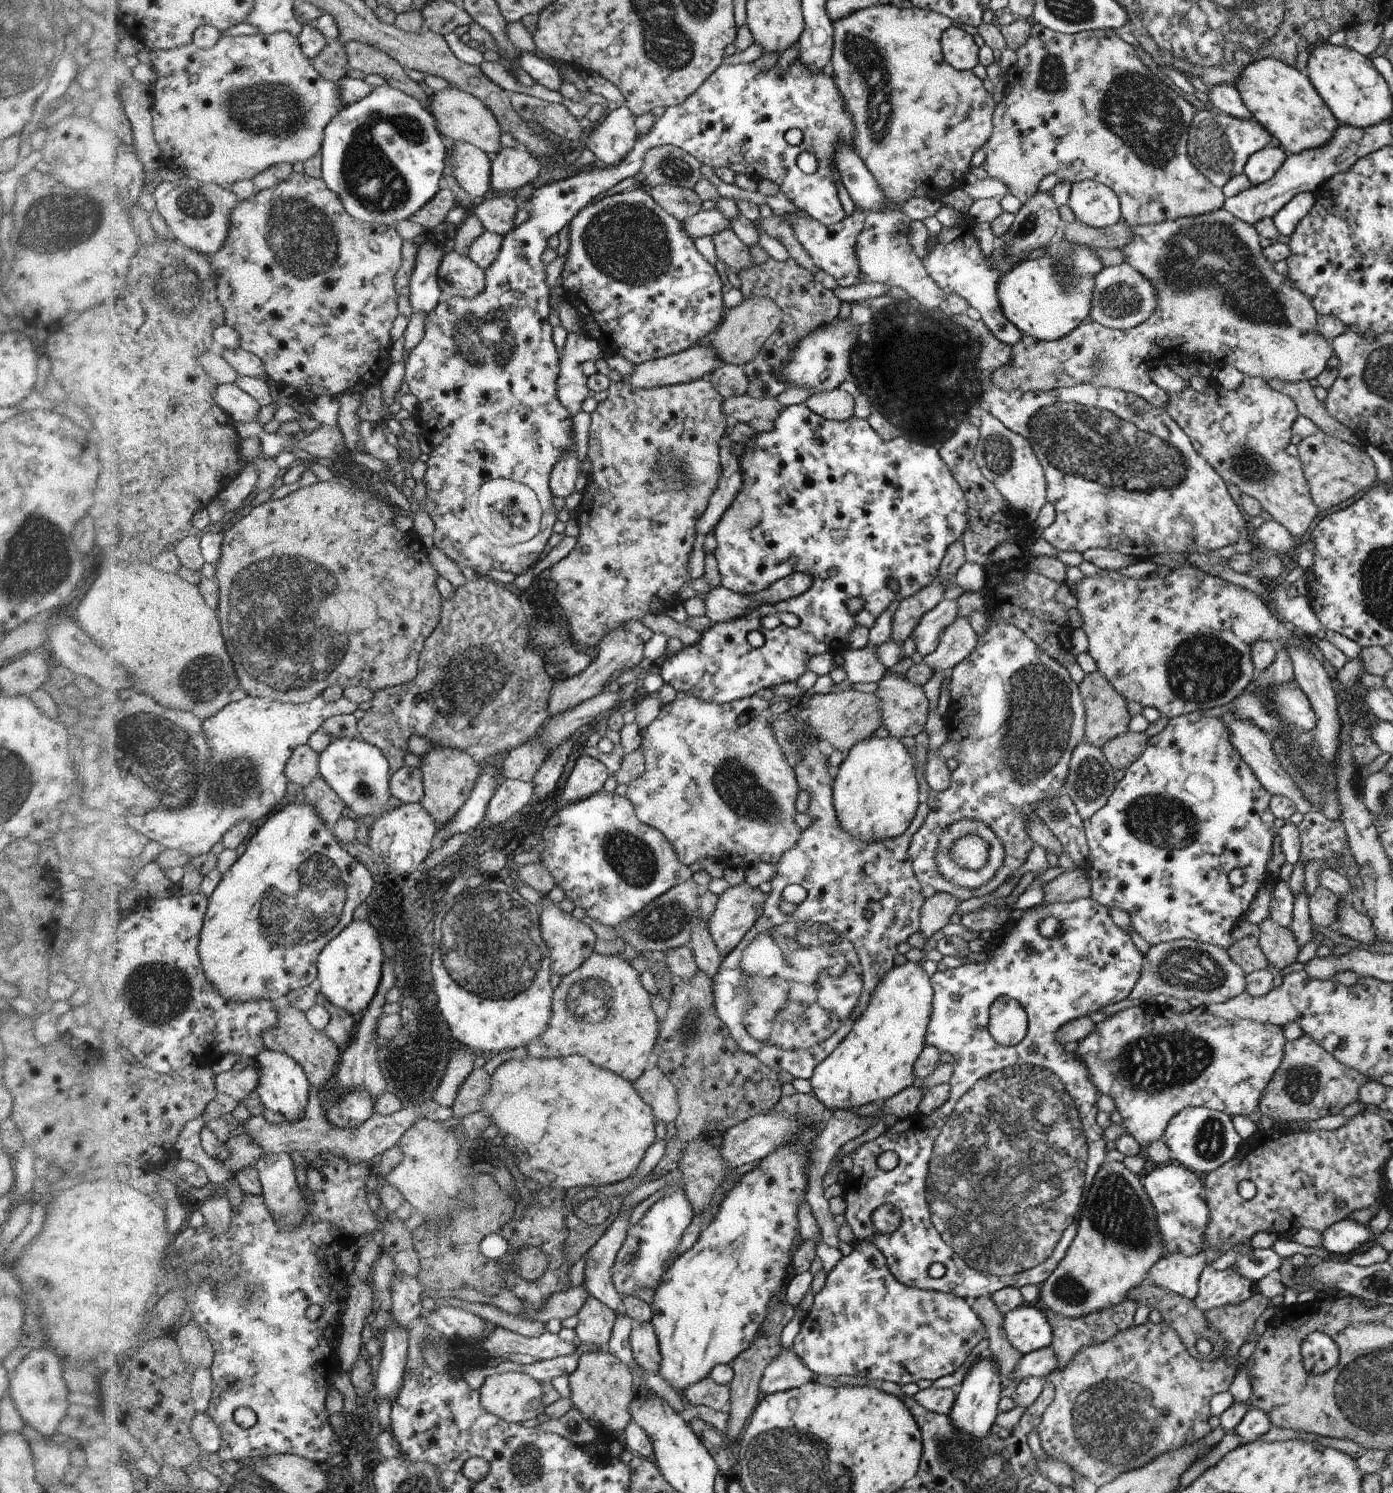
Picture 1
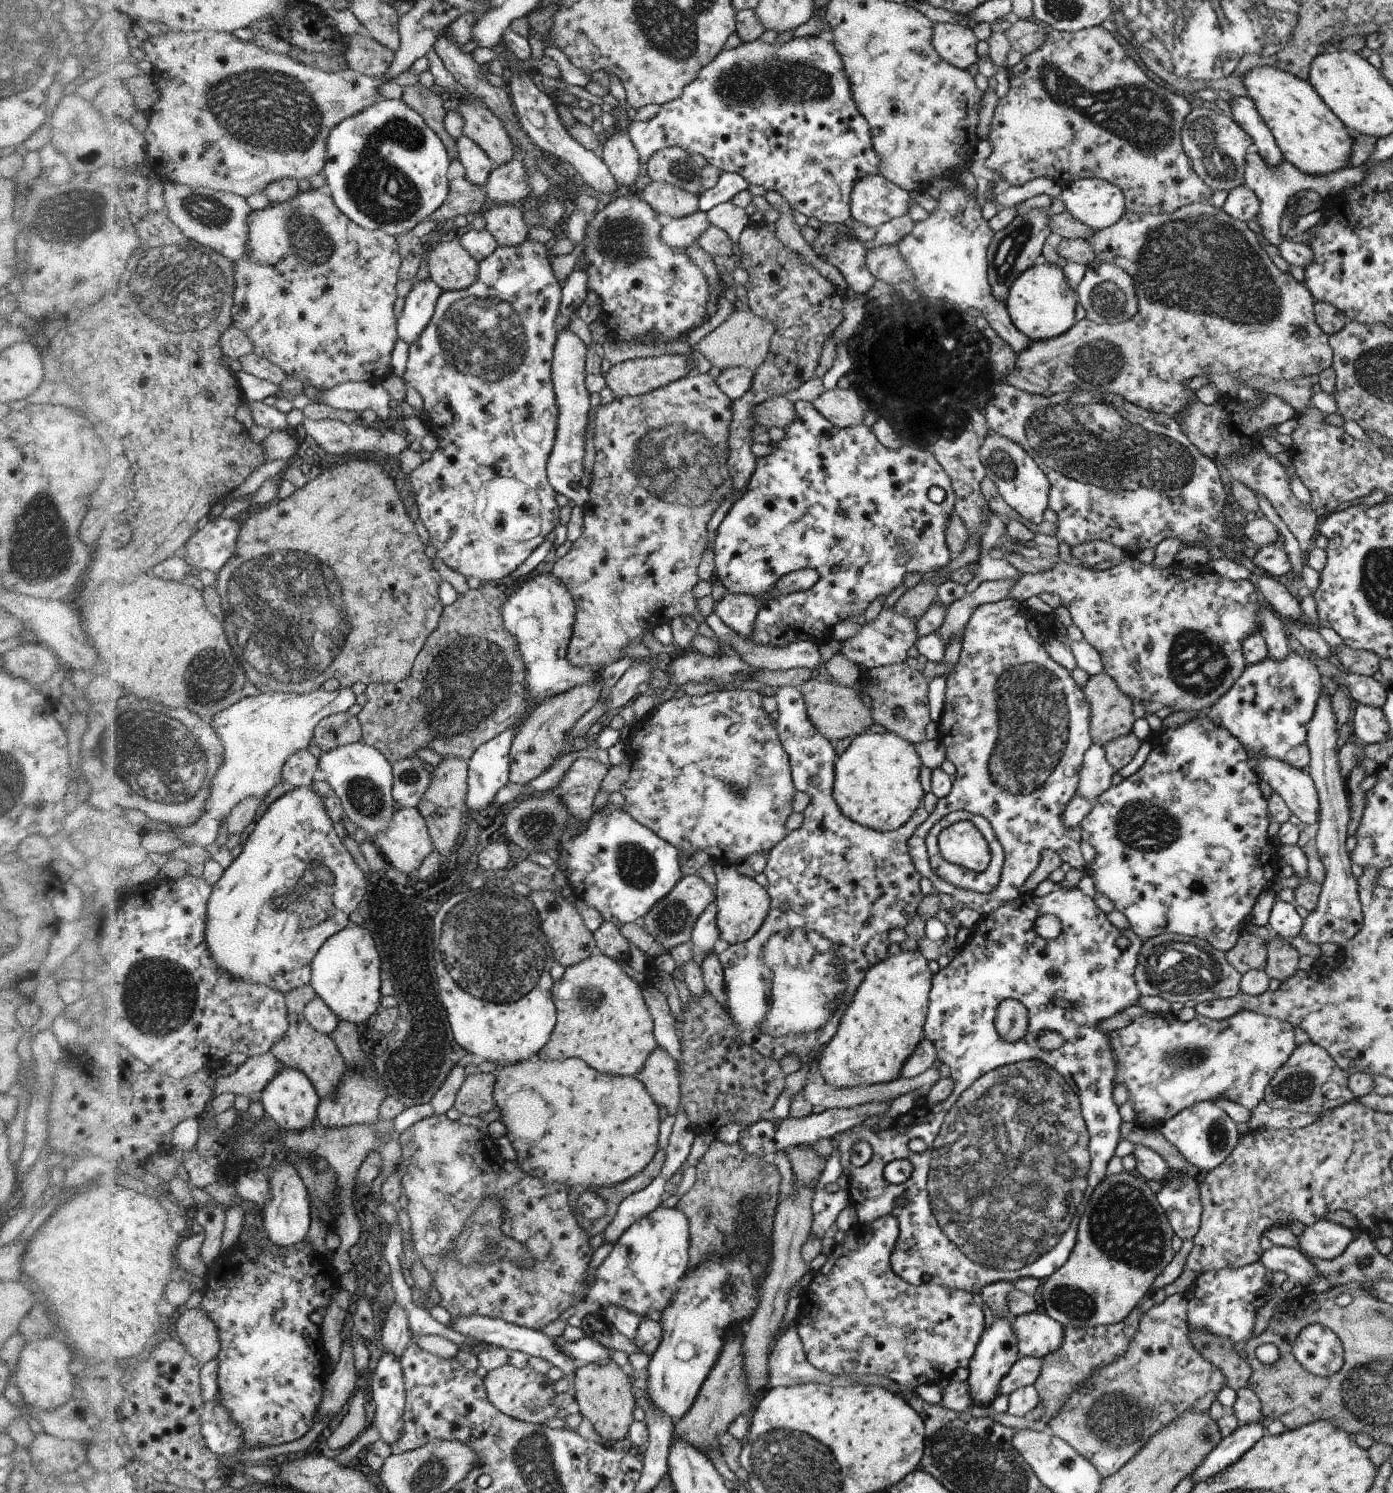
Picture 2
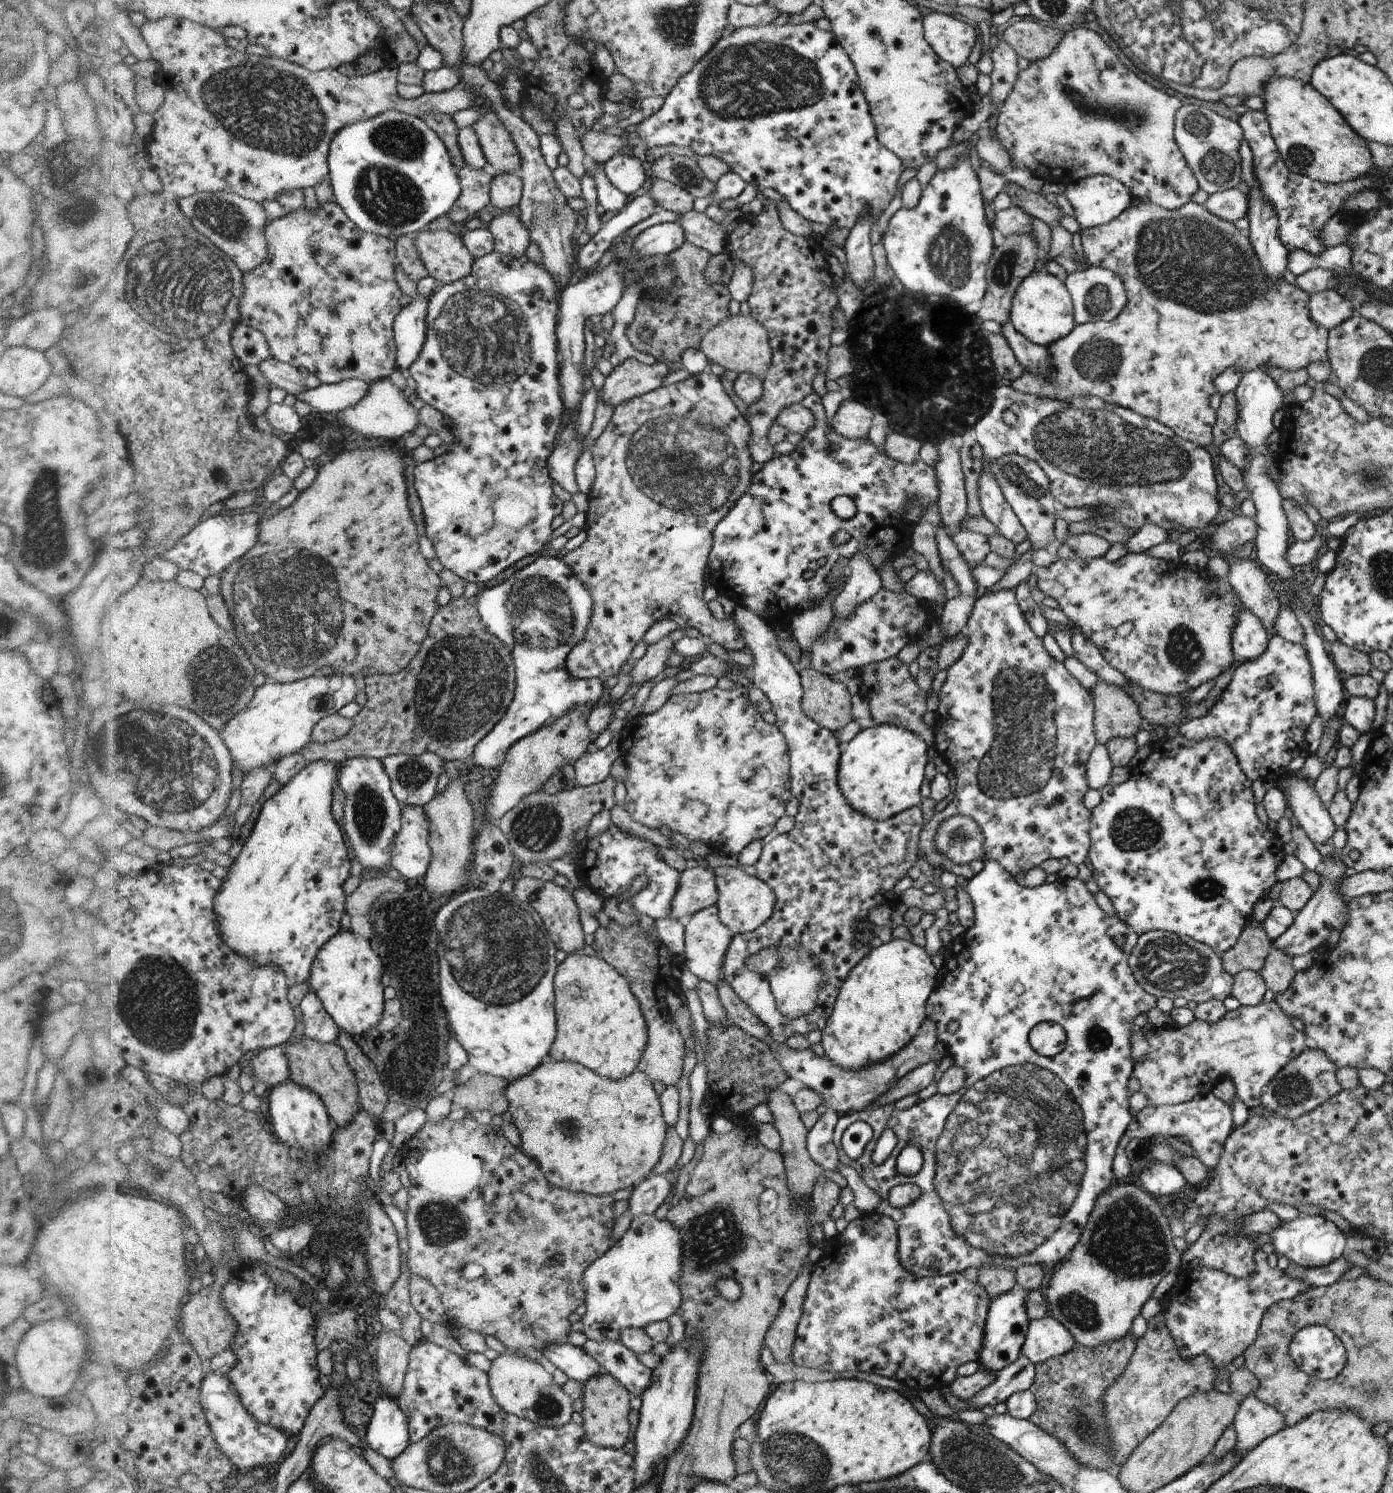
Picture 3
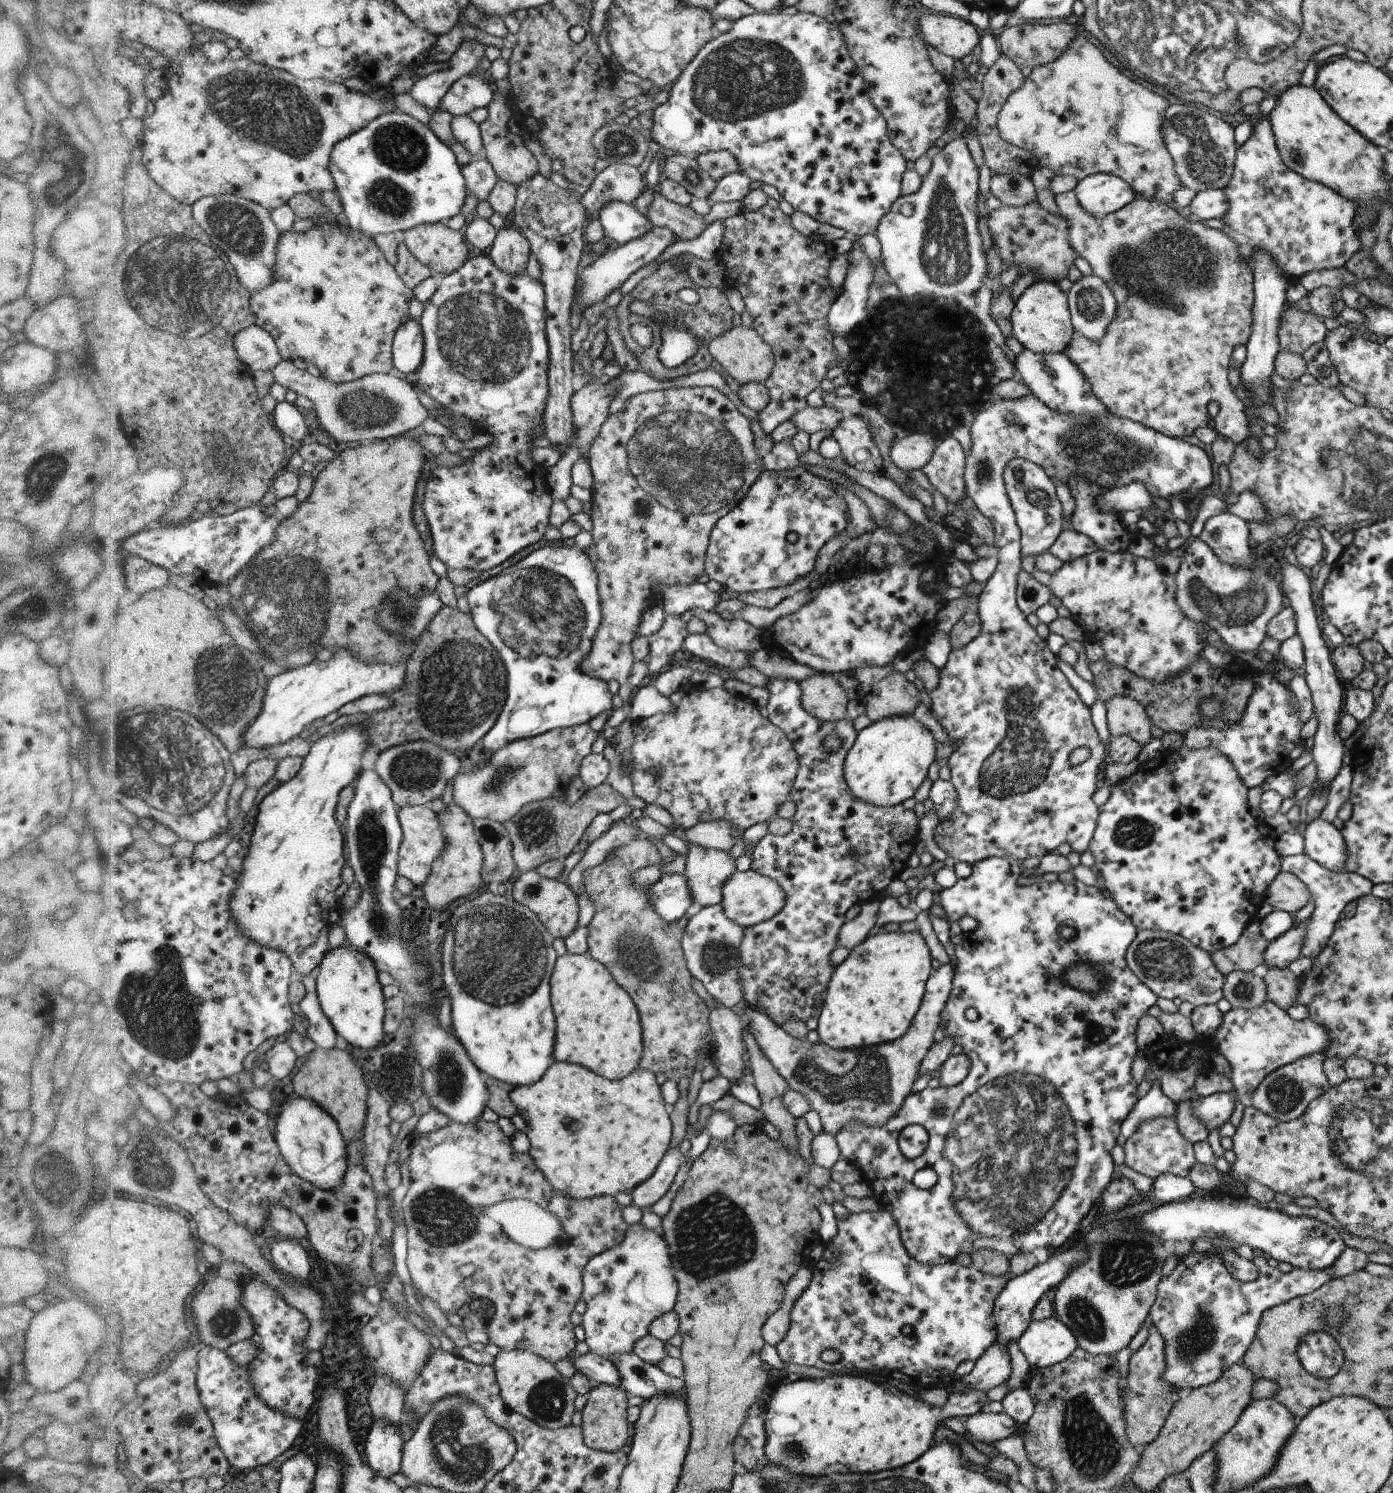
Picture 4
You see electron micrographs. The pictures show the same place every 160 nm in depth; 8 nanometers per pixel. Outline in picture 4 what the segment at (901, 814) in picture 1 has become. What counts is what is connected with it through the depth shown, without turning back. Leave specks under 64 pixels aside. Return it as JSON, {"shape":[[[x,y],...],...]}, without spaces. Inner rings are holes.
{"shape":[[[894,715],[871,723],[858,733],[844,764],[845,781],[853,796],[860,801],[877,807],[902,805],[905,800],[916,796],[924,783],[930,764],[936,758],[936,742],[926,726],[922,726],[912,715]]]}

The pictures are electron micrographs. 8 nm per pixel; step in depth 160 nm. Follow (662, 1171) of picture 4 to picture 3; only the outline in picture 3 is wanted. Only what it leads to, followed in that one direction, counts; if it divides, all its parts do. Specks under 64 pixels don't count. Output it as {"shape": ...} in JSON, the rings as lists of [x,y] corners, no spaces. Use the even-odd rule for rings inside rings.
{"shape":[[[650,1175],[633,1188],[628,1200],[628,1212],[633,1217],[654,1215],[658,1207],[671,1198],[672,1186],[664,1175]]]}

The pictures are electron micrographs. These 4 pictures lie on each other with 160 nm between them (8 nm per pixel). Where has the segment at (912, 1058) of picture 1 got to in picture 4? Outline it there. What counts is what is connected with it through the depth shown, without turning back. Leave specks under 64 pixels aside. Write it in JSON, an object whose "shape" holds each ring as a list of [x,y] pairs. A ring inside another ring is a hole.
{"shape":[[[918,931],[866,937],[833,972],[818,1018],[820,1042],[843,1051],[894,1043],[916,1020],[932,974],[932,956]]]}

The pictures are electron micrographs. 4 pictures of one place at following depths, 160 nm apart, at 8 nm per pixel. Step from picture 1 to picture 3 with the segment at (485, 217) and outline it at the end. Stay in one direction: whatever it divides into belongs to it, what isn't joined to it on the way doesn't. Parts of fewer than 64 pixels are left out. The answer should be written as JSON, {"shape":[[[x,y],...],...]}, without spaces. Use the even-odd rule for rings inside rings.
{"shape":[[[512,211],[496,212],[487,226],[495,240],[495,250],[512,258],[524,255],[531,243],[530,231]]]}

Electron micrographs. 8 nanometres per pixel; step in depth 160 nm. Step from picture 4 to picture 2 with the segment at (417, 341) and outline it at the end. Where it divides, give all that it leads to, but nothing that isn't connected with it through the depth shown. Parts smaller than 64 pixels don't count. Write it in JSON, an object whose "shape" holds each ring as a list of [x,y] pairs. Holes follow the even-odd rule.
{"shape":[[[430,278],[416,282],[398,320],[399,338],[412,345],[428,326],[443,290]]]}

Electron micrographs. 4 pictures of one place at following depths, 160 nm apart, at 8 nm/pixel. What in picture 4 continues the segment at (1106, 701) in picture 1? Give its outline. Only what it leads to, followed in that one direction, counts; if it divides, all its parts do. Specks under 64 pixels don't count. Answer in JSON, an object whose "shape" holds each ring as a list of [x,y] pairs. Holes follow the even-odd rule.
{"shape":[[[1116,695],[1107,700],[1107,725],[1111,738],[1131,736],[1142,746],[1152,736],[1152,721],[1145,707],[1131,696]]]}

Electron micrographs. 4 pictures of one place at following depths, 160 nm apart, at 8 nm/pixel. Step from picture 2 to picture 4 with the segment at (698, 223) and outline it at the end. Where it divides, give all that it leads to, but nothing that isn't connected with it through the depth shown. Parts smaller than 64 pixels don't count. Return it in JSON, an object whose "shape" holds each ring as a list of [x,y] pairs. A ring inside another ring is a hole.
{"shape":[[[652,226],[647,234],[644,233],[637,239],[629,240],[627,243],[608,251],[596,261],[592,262],[592,264],[579,269],[577,279],[579,293],[574,296],[574,301],[578,302],[584,310],[590,306],[594,306],[594,304],[598,304],[598,302],[602,302],[602,300],[608,298],[614,290],[620,289],[622,284],[624,284],[636,270],[640,270],[645,264],[650,264],[650,262],[656,260],[656,258],[674,242],[675,234],[670,228]]]}

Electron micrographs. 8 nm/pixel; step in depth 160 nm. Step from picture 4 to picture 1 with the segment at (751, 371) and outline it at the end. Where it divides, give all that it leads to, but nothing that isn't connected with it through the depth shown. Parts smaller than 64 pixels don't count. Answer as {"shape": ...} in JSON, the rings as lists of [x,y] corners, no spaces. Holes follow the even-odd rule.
{"shape":[[[751,296],[745,298],[740,305],[730,308],[729,314],[715,332],[710,344],[723,364],[732,363],[744,367],[758,356],[766,340],[774,334],[782,322],[784,322],[784,314],[775,300],[763,296]]]}

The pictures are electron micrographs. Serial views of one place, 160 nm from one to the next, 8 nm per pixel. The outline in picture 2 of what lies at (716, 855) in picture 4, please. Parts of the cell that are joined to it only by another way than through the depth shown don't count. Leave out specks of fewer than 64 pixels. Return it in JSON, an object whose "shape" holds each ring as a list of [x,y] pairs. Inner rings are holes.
{"shape":[[[695,875],[684,876],[678,884],[669,892],[666,898],[659,900],[643,917],[643,927],[654,940],[657,940],[665,950],[690,942],[692,931],[697,918],[706,910],[706,907],[715,900],[715,892],[710,884],[702,877]]]}

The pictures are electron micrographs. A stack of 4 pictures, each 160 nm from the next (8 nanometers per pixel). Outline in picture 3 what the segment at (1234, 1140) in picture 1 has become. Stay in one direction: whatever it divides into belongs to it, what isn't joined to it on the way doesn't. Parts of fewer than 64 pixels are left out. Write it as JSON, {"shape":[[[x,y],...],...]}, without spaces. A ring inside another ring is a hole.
{"shape":[[[1206,1092],[1185,1103],[1177,1105],[1160,1105],[1150,1107],[1147,1105],[1134,1117],[1133,1123],[1129,1124],[1127,1133],[1131,1138],[1150,1140],[1154,1136],[1176,1136],[1186,1138],[1193,1150],[1194,1162],[1198,1162],[1209,1171],[1220,1162],[1220,1156],[1225,1150],[1225,1143],[1232,1134],[1232,1110],[1226,1102],[1216,1098],[1212,1093]]]}

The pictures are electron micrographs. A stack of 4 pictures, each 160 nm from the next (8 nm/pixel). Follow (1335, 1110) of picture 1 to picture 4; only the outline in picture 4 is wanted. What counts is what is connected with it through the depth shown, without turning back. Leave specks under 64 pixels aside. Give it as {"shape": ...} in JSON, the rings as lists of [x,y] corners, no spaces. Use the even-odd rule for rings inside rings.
{"shape":[[[1323,1052],[1314,1053],[1277,1068],[1254,1092],[1252,1105],[1276,1120],[1282,1122],[1296,1120],[1304,1114],[1312,1100],[1332,1088],[1323,1067],[1326,1057]]]}

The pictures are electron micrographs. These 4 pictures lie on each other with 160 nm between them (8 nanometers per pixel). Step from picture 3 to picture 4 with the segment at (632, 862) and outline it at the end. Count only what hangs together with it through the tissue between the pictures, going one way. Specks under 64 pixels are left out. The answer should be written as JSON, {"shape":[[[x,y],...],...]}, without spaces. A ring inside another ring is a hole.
{"shape":[[[666,873],[650,886],[649,901],[662,920],[670,923],[684,917],[693,895],[683,874]]]}

